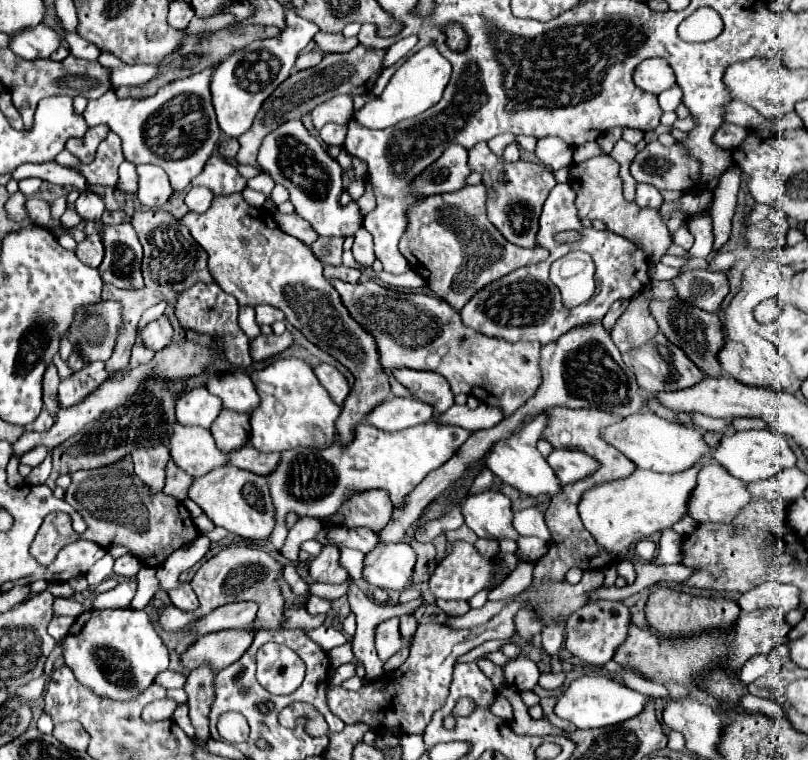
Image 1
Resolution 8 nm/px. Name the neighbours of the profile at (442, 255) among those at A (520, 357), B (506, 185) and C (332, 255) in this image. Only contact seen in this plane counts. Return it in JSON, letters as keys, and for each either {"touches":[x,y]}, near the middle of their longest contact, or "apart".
{"A":{"touches":[446,302]},"B":{"touches":[495,226]},"C":"apart"}

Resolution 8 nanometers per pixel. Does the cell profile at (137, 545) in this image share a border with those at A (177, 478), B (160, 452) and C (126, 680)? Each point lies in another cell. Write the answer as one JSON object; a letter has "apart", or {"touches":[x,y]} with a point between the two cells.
{"A":{"touches":[172,496]},"B":{"touches":[141,480]},"C":"apart"}

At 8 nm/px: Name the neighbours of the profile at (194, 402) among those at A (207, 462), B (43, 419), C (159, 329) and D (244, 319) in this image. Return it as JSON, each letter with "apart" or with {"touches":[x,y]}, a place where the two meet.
{"A":{"touches":[193,425]},"B":"apart","C":"apart","D":"apart"}

